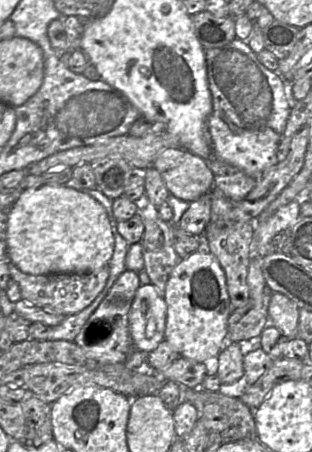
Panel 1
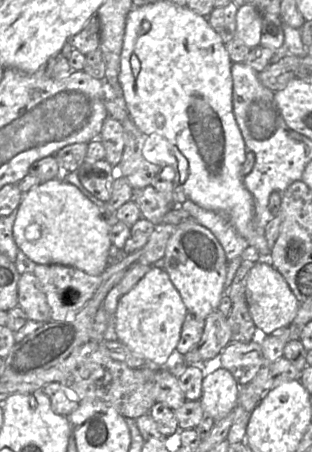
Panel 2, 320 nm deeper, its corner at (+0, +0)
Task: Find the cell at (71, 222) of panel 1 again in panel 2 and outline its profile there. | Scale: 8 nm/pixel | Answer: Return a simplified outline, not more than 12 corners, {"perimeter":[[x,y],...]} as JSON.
{"perimeter":[[76,186],[23,193],[13,238],[37,264],[100,276],[109,219]]}

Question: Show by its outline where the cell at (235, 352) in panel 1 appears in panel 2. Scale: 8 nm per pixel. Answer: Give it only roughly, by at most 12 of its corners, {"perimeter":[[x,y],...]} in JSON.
{"perimeter":[[223,367],[204,376],[199,401],[218,421],[238,403],[239,387]]}

